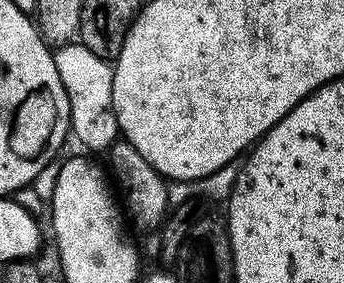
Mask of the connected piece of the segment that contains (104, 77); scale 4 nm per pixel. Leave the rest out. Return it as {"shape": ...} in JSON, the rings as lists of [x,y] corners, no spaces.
{"shape":[[[78,41],[59,46],[54,52],[55,67],[71,103],[71,134],[88,149],[103,152],[115,144],[119,136],[117,115],[113,111],[114,67],[99,59]]]}

